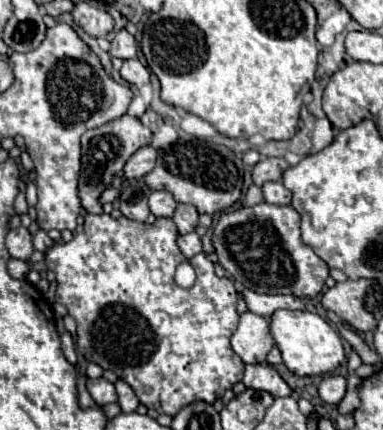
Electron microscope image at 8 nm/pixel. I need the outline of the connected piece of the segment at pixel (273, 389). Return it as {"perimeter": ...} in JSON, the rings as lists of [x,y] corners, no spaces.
{"perimeter":[[[252,363],[252,365],[246,365],[242,383],[246,387],[250,387],[250,389],[268,391],[274,397],[292,395],[292,389],[284,383],[284,379],[278,375],[278,371],[272,365],[268,365],[268,363]]]}

